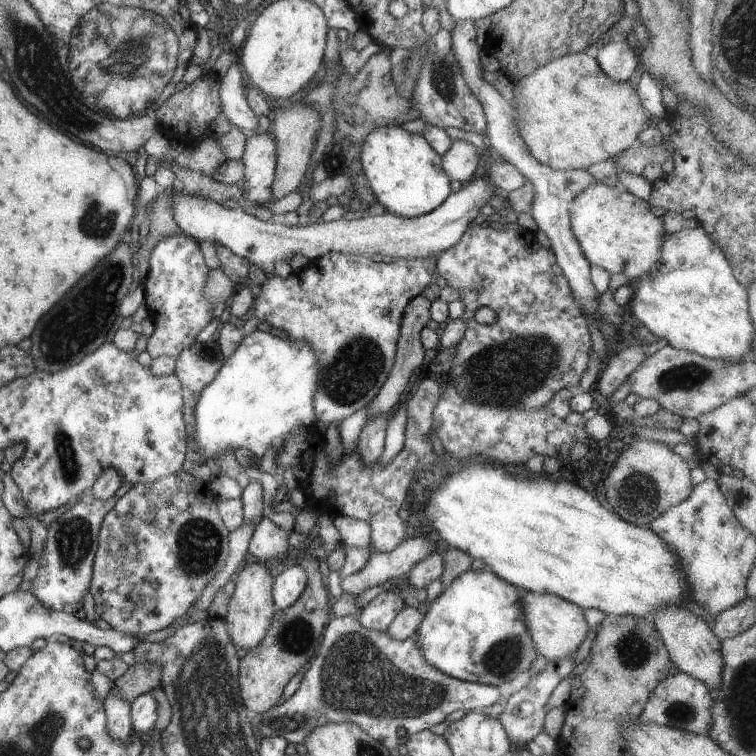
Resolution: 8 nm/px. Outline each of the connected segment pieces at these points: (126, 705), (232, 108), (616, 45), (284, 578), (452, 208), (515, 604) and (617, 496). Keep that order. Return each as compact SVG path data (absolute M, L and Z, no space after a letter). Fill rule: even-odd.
M113 688L109 689L102 700L102 707L106 716L107 734L111 738L115 738L117 742L125 742L129 738L129 734L133 733L129 714L130 706L131 704L127 700L121 700L113 692Z
M236 59L229 65L219 82L220 109L230 125L253 134L257 128L257 117L245 98L245 79Z
M615 36L598 49L594 58L599 70L611 82L627 82L635 70L638 56L624 37Z
M287 563L285 569L272 582L274 608L285 610L293 604L306 588L305 570Z
M477 173L472 180L466 184L462 184L461 188L451 193L439 206L436 206L431 212L422 214L418 217L402 217L385 211L381 215L367 216L364 218L353 220L333 220L322 223L309 223L305 226L284 226L279 218L261 221L252 215L246 214L241 208L227 209L221 206L221 203L213 202L213 199L201 198L201 196L191 196L191 194L183 194L181 190L173 191L173 220L175 220L180 230L194 238L196 241L207 241L214 244L225 246L232 253L241 258L248 260L250 264L263 270L265 275L272 274L280 278L286 278L290 272L296 267L297 262L310 262L327 252L341 252L343 254L369 256L374 252L391 256L391 258L412 258L424 259L429 256L438 257L443 250L455 246L459 242L461 235L467 227L471 225L473 218L479 214L479 209L487 202L489 198L495 194L493 186L487 180L485 174ZM294 256L296 262L288 262L287 258Z
M486 569L476 572L467 570L454 578L431 604L427 604L427 612L423 614L413 636L421 658L431 668L457 680L487 686L498 687L512 680L517 674L529 669L531 662L537 658L537 650L523 620L519 590Z
M643 437L633 438L631 444L625 446L615 458L611 456L611 470L603 480L605 496L612 511L630 524L643 524L647 527L653 518L680 504L691 494L689 463L662 443Z

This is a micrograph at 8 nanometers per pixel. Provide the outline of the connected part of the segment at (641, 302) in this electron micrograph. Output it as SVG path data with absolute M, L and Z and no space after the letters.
M685 225L677 232L671 234L664 232L656 269L639 276L632 281L628 289L630 292L628 312L642 322L651 334L667 340L671 348L723 362L739 362L741 358L752 354L751 342L754 330L748 312L747 287L733 278L730 262L700 226Z

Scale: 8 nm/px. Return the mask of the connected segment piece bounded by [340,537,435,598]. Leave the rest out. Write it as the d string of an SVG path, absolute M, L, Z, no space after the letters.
M419 537L406 538L389 552L372 550L361 570L341 579L342 592L357 598L372 586L405 575L414 564L433 554L433 551L435 548Z

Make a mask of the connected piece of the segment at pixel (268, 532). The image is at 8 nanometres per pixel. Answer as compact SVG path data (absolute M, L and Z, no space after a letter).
M262 517L249 539L249 558L264 563L270 558L284 554L288 559L292 549L286 542L287 535L276 524Z

